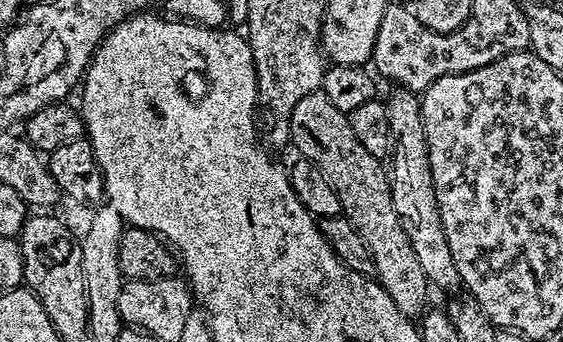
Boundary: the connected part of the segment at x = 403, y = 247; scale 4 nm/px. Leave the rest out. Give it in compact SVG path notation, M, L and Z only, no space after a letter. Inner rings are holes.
M321 90L304 94L304 98L300 98L300 102L296 102L296 110L292 110L290 144L298 147L297 155L301 159L310 160L318 167L320 174L324 174L324 178L336 194L336 198L340 198L342 216L350 220L352 226L359 232L360 238L363 239L364 245L371 254L372 262L375 263L374 276L388 294L388 298L392 298L392 302L396 302L396 310L400 310L400 314L411 318L421 317L428 308L428 303L426 304L428 281L424 269L412 251L412 242L408 242L408 234L404 234L404 226L400 226L396 206L392 206L390 176L387 169L385 172L382 169L383 161L368 154L368 150L364 150L364 146L360 146L356 134L352 134L349 115L336 110L336 106L332 106L332 102L328 102L328 98Z

